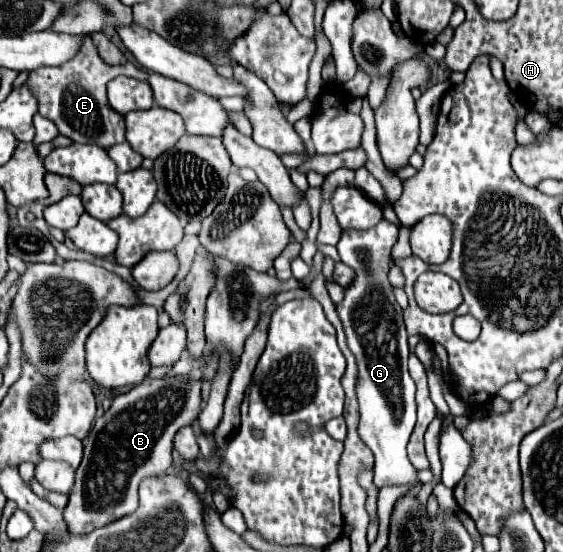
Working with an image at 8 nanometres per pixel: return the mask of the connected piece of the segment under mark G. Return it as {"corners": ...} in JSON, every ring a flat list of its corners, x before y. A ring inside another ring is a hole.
{"corners":[[380,221,372,229,344,229,336,245,342,263,354,269,356,277,344,289,344,299,336,305,342,321,348,349,356,357,358,383,356,395,360,405,358,433,364,445,374,453,374,485,418,485,416,469,408,461,406,445,416,423,414,381,408,373,408,335,402,319,402,309,394,299,388,281,390,249,398,239,398,227,390,221]]}

